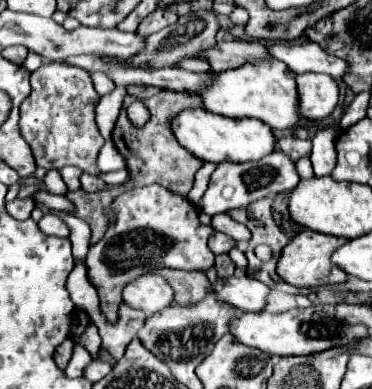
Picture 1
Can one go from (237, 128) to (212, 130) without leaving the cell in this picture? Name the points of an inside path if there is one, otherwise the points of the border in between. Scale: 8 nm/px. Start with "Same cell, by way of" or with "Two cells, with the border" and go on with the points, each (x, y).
Same cell, by way of (218, 140)

